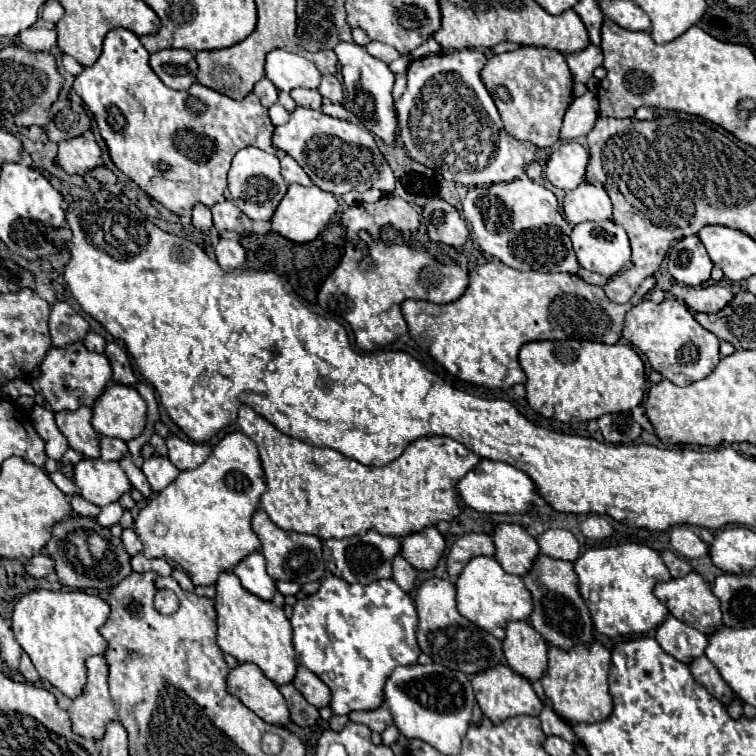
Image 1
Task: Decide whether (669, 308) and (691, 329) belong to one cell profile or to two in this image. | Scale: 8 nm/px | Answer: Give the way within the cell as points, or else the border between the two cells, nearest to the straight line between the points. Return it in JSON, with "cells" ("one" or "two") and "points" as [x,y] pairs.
{"cells":"one","points":[[679,328]]}

